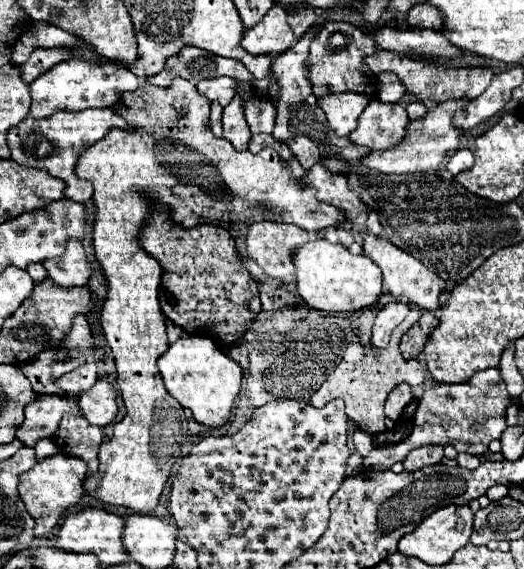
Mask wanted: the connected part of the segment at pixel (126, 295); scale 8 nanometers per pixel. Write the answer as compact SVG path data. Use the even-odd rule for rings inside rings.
M174 78L170 88L148 86L146 90L136 90L124 94L122 108L114 108L128 124L136 130L130 134L126 130L110 130L106 138L98 144L86 148L80 154L76 164L76 174L94 184L94 206L96 206L96 224L94 224L94 250L96 258L102 264L108 278L108 298L102 308L102 330L108 340L108 346L114 352L116 368L118 368L118 390L122 394L126 416L120 424L114 424L114 436L100 446L100 468L98 474L90 474L84 480L84 490L96 500L132 508L134 512L154 510L158 506L158 498L170 478L172 458L180 456L180 446L188 436L188 420L184 416L184 408L166 392L162 376L158 372L158 356L168 348L166 336L166 318L160 310L158 288L162 278L162 266L158 260L150 258L150 254L140 246L140 232L150 216L152 204L162 204L168 208L170 218L180 224L186 216L204 214L208 218L218 218L226 222L238 224L254 224L262 220L296 224L308 232L320 232L322 228L342 224L346 216L338 212L338 208L330 204L322 204L314 196L314 188L302 186L302 178L294 176L290 166L284 164L284 158L274 148L264 148L258 154L252 152L236 152L234 146L226 138L212 136L206 126L210 100L198 92L192 82L184 78ZM186 110L188 116L178 118L176 114Z

